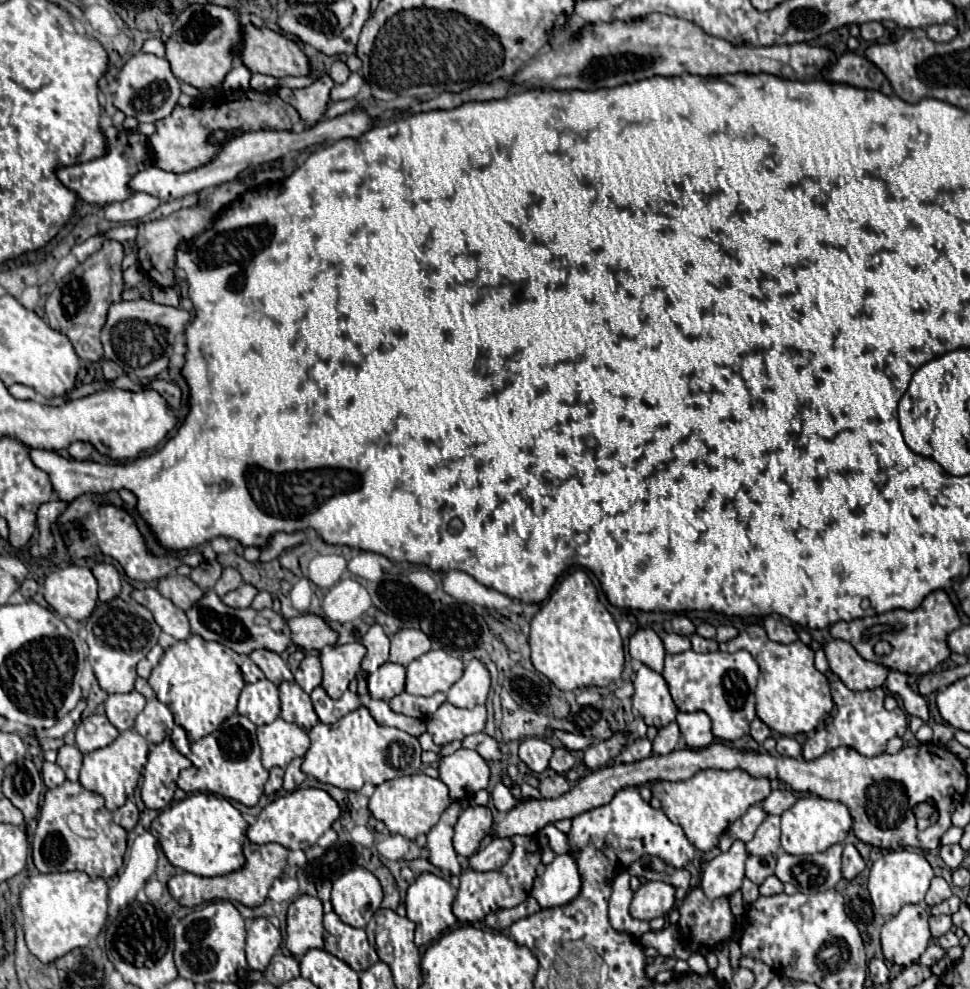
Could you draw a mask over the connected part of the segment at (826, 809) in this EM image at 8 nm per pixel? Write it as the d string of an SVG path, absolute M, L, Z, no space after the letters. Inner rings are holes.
M817 796L799 798L789 810L781 814L781 846L787 854L815 854L833 844L843 844L851 828L851 816L845 804L823 800Z

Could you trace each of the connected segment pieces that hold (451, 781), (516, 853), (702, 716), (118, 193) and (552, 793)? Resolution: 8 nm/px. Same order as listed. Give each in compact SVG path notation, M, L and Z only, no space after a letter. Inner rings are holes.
M461 748L455 754L441 758L439 778L447 784L451 800L467 800L475 792L487 788L489 766L475 750Z
M513 836L511 840L515 848L507 864L503 864L503 868L491 872L477 872L469 868L461 874L461 886L453 902L453 914L457 916L459 922L469 922L469 924L483 922L487 914L501 908L513 908L515 904L527 900L535 880L535 868L541 862L541 846L537 842L537 836Z
M681 712L676 716L683 740L689 748L705 748L713 742L711 722L705 712Z
M103 116L101 118L101 128L107 136L107 156L103 158L95 158L89 160L85 164L75 164L75 166L67 166L67 168L59 168L57 176L59 180L73 192L77 192L79 198L83 198L89 204L111 204L111 202L123 202L127 198L133 196L133 190L129 188L131 178L141 170L141 168L151 168L153 162L153 154L151 148L147 144L147 136L137 132L137 130L125 130L125 128L117 128L113 126L113 122Z
M551 774L547 778L541 780L541 786L539 786L539 792L543 798L559 798L561 794L565 794L567 790L571 788L569 780L561 774Z

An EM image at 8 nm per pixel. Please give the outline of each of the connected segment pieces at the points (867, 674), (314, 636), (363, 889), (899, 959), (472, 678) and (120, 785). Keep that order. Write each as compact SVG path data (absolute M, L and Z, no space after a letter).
M833 640L823 646L829 668L847 684L851 690L875 690L883 688L889 670L881 664L863 660L851 644L845 640Z
M301 614L291 618L289 628L293 642L305 650L323 650L325 646L335 646L339 638L339 632L335 632L317 614Z
M353 868L345 872L331 892L333 910L337 916L355 928L365 928L383 900L383 888L379 880L367 868Z
M907 904L881 928L883 954L897 966L919 960L931 942L929 910L923 904Z
M473 658L465 666L463 676L447 692L447 702L459 708L473 708L477 704L485 704L489 688L491 688L491 678L487 666L481 660Z
M125 730L107 748L99 748L95 752L85 754L79 782L83 784L83 788L103 796L105 806L109 810L117 810L135 792L135 788L137 788L137 784L139 784L139 780L143 776L147 756L149 756L147 740L143 740L143 736L139 736L139 732L135 732L135 730Z

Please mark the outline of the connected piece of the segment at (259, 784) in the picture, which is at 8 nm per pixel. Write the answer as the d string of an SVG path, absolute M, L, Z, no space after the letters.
M241 714L227 718L213 734L191 744L193 768L187 768L179 774L177 786L189 792L211 792L229 800L237 800L245 806L255 806L263 794L263 786L269 778L269 772L261 764L261 748L257 742L255 724Z

